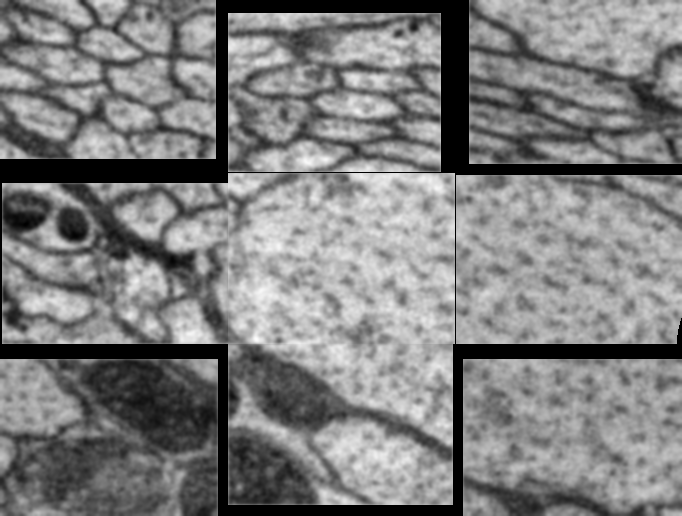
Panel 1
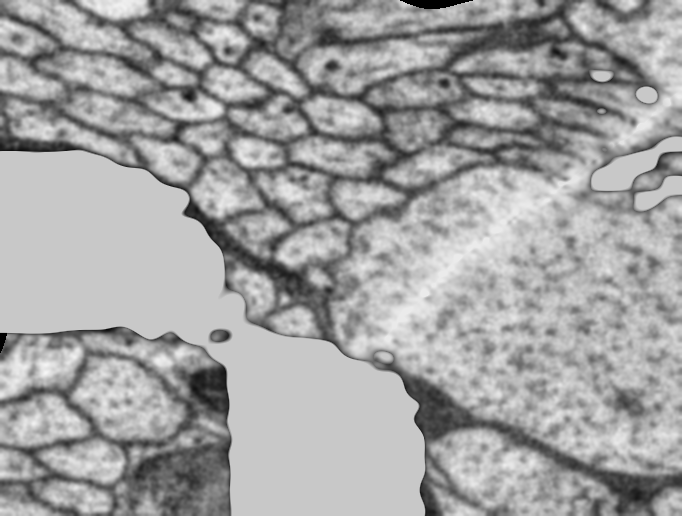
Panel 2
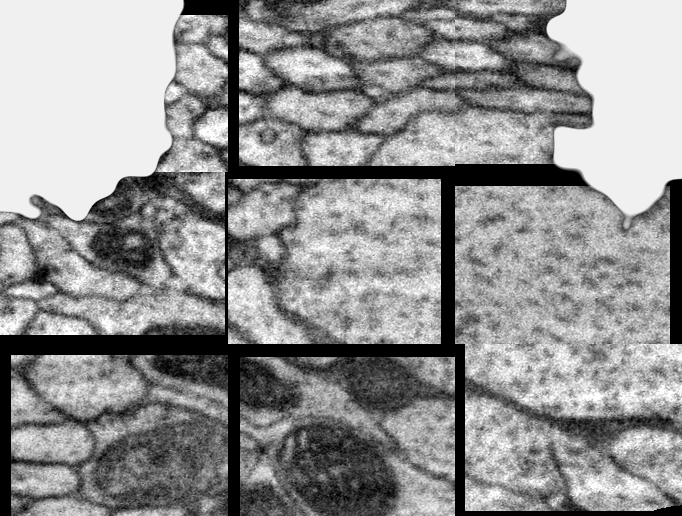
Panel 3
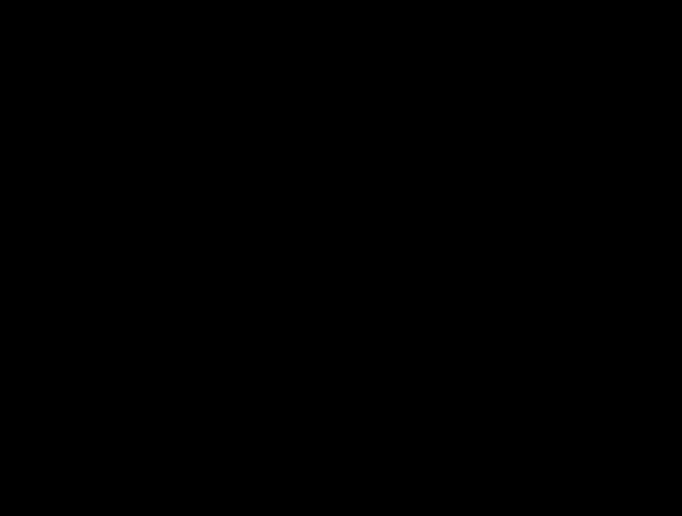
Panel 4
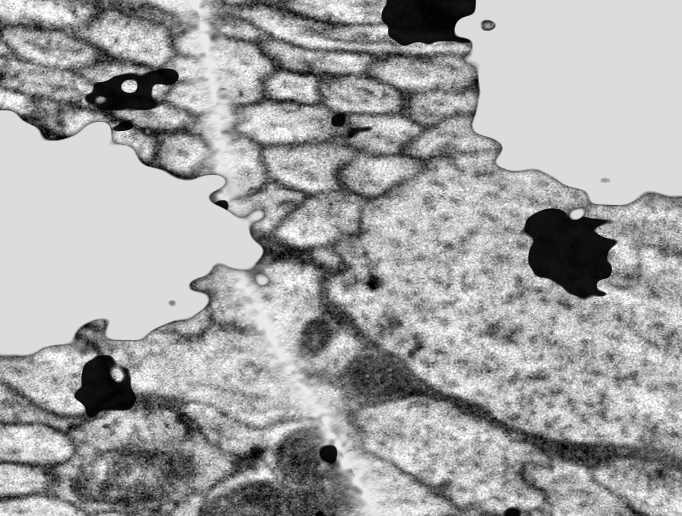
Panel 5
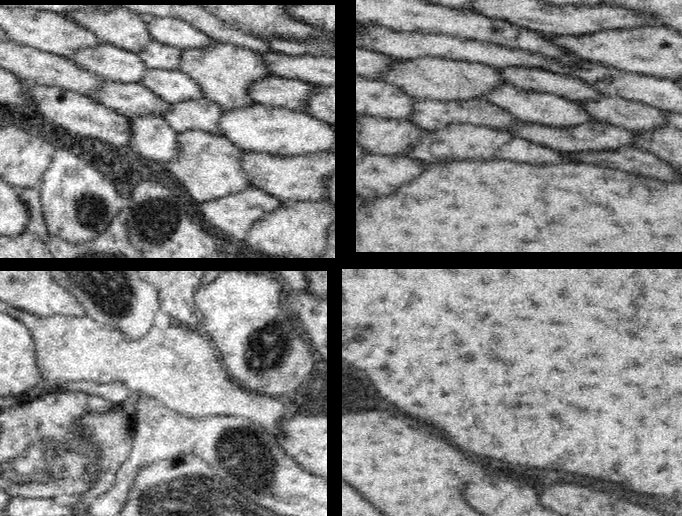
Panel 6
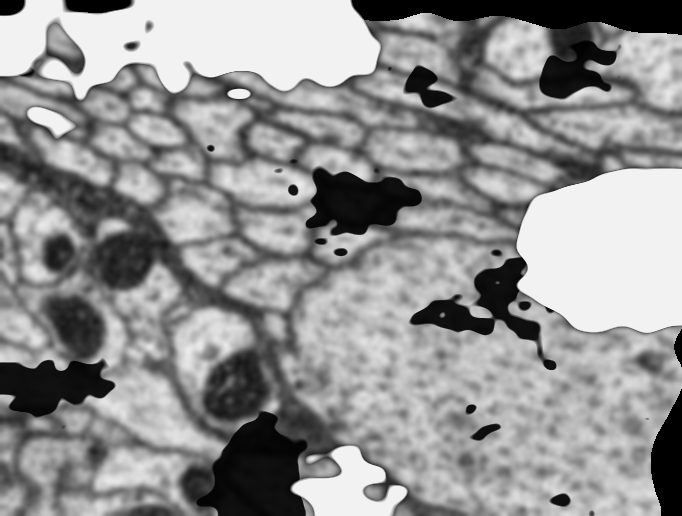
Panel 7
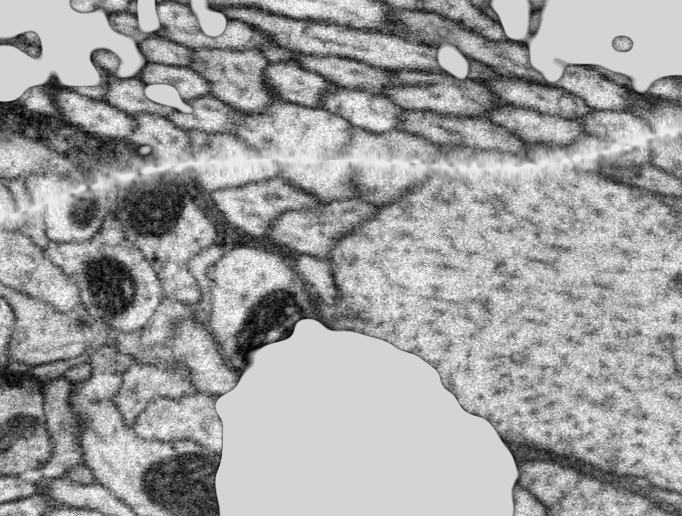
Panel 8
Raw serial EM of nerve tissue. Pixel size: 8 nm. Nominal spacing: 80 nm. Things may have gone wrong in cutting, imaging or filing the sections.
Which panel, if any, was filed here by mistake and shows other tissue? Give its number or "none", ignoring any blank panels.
none

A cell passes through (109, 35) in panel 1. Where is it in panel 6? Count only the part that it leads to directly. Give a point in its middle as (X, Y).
(222, 71)

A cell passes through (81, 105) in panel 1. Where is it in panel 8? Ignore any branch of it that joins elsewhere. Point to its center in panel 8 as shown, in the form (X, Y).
(204, 113)

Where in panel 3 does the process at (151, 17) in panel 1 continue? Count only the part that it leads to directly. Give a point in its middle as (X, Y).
(248, 34)

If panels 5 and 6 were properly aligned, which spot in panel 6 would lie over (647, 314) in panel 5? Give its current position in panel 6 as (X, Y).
(611, 345)

